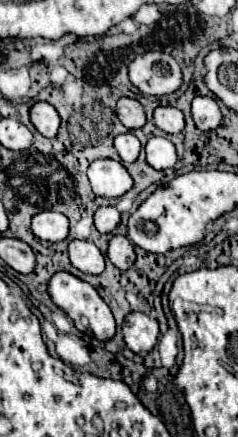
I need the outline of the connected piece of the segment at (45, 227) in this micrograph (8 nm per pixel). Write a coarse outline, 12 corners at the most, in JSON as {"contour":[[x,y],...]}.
{"contour":[[41,211],[31,231],[45,241],[63,241],[69,219],[63,213]]}

